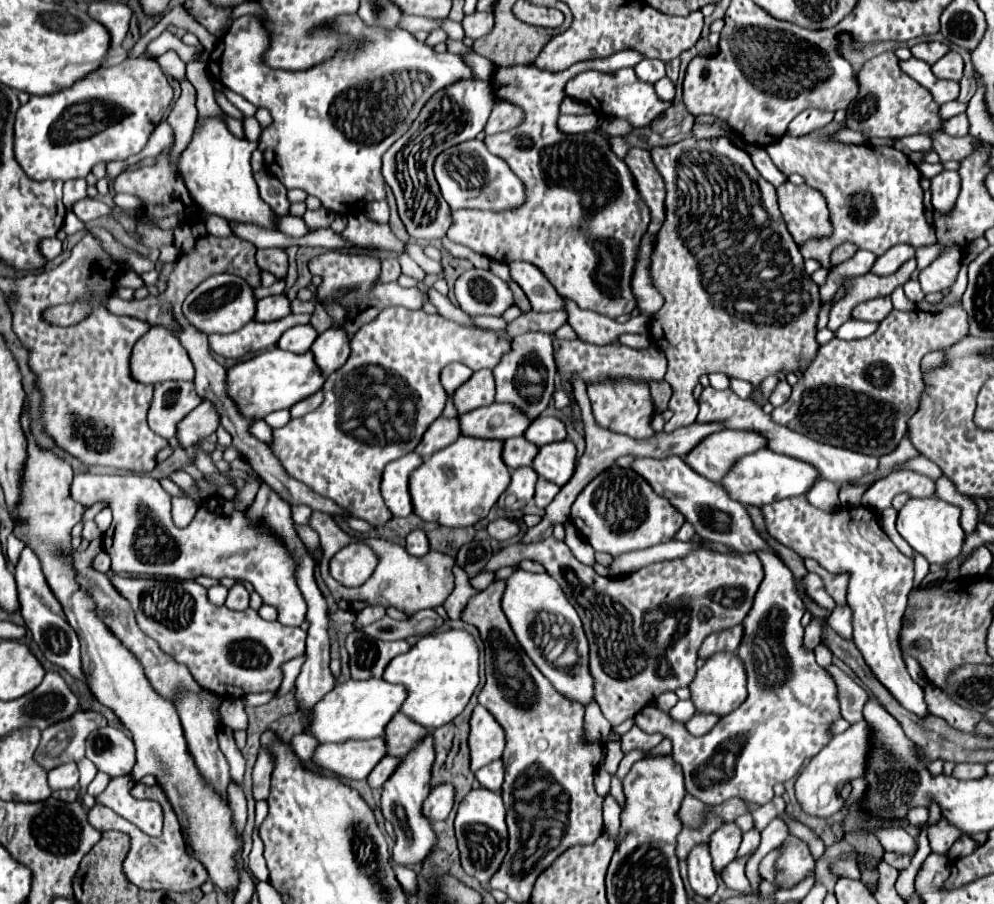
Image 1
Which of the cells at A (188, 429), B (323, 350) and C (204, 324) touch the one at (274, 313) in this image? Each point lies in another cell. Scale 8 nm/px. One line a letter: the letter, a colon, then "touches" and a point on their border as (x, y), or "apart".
A: apart
B: apart
C: touches (254, 310)

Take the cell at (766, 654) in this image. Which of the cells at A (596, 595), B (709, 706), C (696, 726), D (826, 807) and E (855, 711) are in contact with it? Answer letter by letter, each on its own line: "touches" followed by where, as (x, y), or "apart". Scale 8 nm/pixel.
A: touches (757, 587)
B: touches (746, 686)
C: touches (702, 734)
D: touches (823, 747)
E: touches (837, 691)

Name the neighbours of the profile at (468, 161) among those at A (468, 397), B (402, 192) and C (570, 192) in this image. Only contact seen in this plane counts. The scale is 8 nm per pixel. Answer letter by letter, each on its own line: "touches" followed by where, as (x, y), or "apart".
A: apart
B: touches (434, 174)
C: touches (513, 172)

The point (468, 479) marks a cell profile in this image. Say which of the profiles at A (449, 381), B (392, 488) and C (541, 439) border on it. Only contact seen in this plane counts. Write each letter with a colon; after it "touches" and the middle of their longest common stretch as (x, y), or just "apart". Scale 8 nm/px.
A: apart
B: touches (408, 485)
C: apart

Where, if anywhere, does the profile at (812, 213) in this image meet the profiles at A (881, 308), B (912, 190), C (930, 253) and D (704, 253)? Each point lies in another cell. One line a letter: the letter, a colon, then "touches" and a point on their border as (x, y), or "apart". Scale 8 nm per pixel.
A: apart
B: touches (827, 210)
C: apart
D: touches (783, 219)

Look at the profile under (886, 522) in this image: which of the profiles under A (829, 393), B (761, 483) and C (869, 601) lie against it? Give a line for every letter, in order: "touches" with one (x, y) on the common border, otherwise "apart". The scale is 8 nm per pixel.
A: apart
B: apart
C: touches (897, 546)

